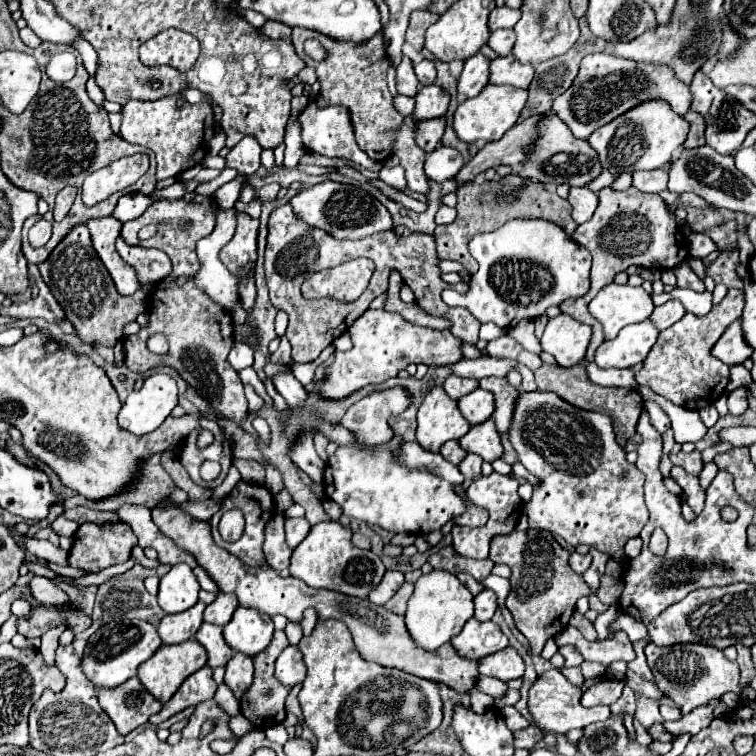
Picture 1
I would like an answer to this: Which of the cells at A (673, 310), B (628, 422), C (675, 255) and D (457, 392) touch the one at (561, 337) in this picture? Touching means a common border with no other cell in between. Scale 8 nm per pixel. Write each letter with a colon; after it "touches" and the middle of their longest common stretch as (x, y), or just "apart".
A: apart
B: touches (569, 366)
C: touches (583, 323)
D: apart

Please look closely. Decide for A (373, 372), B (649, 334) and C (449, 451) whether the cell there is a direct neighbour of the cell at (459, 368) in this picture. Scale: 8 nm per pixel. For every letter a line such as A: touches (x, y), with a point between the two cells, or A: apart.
A: touches (456, 361)
B: apart
C: apart

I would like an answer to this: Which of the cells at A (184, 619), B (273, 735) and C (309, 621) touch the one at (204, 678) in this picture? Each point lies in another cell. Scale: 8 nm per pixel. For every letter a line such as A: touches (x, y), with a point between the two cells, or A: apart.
A: apart
B: apart
C: apart

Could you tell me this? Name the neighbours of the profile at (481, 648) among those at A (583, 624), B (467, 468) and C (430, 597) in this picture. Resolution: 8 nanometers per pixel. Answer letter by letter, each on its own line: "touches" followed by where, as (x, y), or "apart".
A: apart
B: apart
C: touches (461, 629)

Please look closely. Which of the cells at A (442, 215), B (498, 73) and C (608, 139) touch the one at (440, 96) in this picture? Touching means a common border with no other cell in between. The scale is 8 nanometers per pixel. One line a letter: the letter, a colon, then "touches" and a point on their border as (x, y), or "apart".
A: apart
B: apart
C: apart

